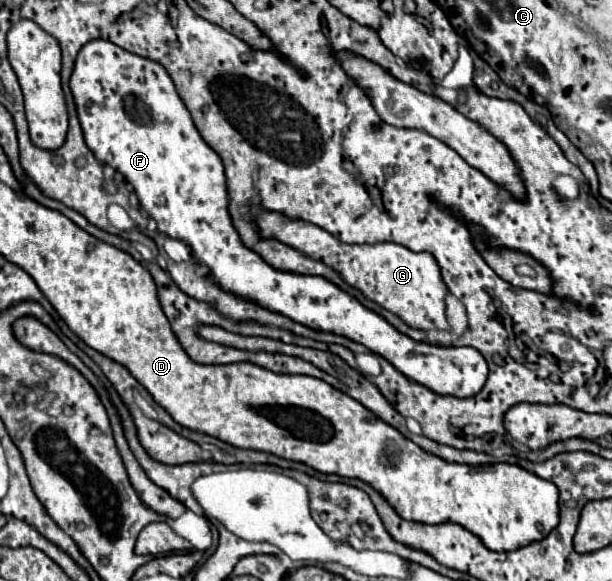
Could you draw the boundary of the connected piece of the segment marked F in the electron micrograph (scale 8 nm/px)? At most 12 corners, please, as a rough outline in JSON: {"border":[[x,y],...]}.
{"border":[[78,52],[84,140],[222,290],[472,398],[478,350],[416,342],[244,246],[224,162],[158,62]]}

